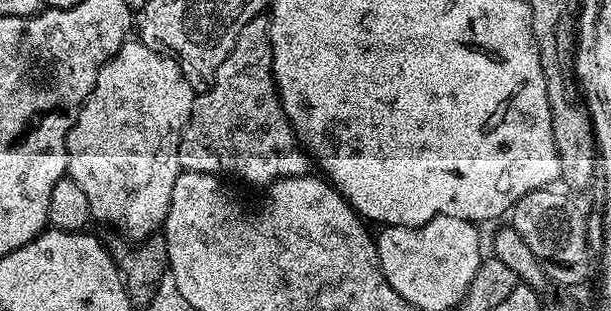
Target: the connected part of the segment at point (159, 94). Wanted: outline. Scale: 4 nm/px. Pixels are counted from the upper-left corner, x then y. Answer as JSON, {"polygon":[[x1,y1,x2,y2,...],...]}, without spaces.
{"polygon":[[139,38,126,40,125,45,103,66,103,70,99,70,99,78,79,110,75,126,71,126,71,130,67,134,67,166,69,167,67,176,68,179,79,182,79,186,83,186,83,194,87,194,87,202,91,202,91,214,94,221,106,220,113,227,110,229,116,230,126,240,134,242,145,240,162,231,171,206,171,190,175,190,175,178,183,171,177,151,181,145,181,131,185,129,185,124,189,120,194,99,194,90,187,82,185,75,181,73,181,67,162,52,151,50,151,46,147,46]]}

